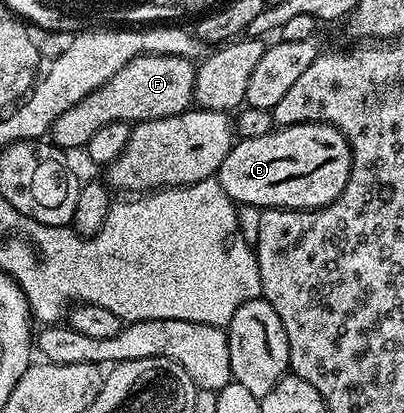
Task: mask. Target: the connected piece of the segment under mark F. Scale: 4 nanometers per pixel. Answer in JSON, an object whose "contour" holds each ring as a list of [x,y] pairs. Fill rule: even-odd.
{"contour":[[[150,55],[136,57],[133,61],[127,62],[106,84],[99,86],[93,93],[87,94],[77,105],[71,106],[69,110],[55,118],[51,129],[52,143],[62,150],[84,149],[89,143],[91,134],[95,134],[95,130],[108,124],[167,118],[186,111],[194,103],[193,87],[195,86],[196,73],[194,61],[188,60],[187,57]]]}

